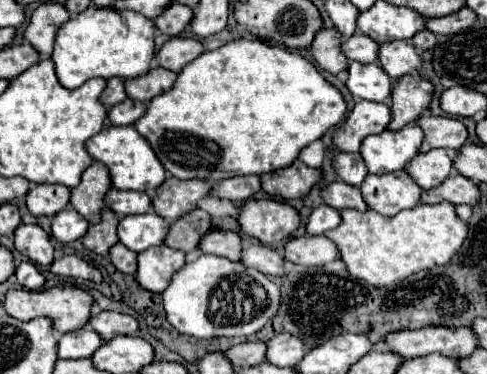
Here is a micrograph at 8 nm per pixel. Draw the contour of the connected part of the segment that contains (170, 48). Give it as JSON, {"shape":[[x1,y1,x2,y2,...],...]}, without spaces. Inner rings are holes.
{"shape":[[171,38,159,50,157,62,159,62,159,66,163,66,167,70,181,72,185,64,189,64,191,60,195,60,203,52,205,52,205,46,199,40,193,40,193,38]]}

